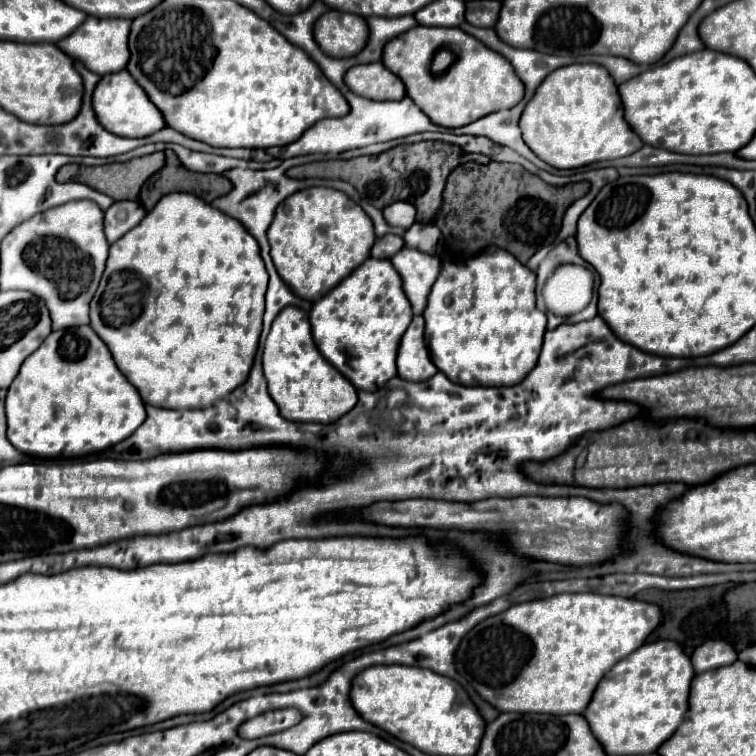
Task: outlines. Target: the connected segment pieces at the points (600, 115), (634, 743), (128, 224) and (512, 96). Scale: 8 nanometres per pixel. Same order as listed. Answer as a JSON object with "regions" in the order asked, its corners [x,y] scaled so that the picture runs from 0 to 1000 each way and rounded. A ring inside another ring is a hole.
{"regions":[[[[759,83],[730,94],[709,118],[704,134],[698,134],[688,171],[696,192],[735,224],[762,224],[791,213],[820,210],[852,192],[825,155],[817,112],[791,83]]],[[[865,848],[817,874],[786,914],[783,930],[772,940],[783,970],[804,999],[865,996],[892,972],[910,940],[913,909],[918,898],[915,872],[894,848]]],[[[153,266],[138,279],[138,308],[143,321],[156,319],[164,308],[169,308],[175,300],[180,300],[188,287],[193,284],[193,276],[183,266]]],[[[548,36],[532,46],[526,46],[521,54],[511,57],[511,65],[505,70],[505,83],[521,97],[526,99],[534,112],[537,112],[537,123],[542,131],[548,131],[548,136],[577,163],[585,168],[611,168],[619,165],[622,160],[630,160],[632,155],[643,155],[648,149],[664,147],[664,144],[677,144],[680,139],[685,139],[685,134],[690,134],[693,128],[693,112],[685,104],[685,99],[680,97],[680,89],[675,86],[675,81],[669,81],[669,75],[664,75],[661,70],[653,70],[651,65],[646,65],[643,60],[638,60],[638,54],[622,49],[619,44],[614,44],[611,38],[590,38],[590,36]],[[587,60],[601,60],[601,73],[603,81],[587,94],[574,99],[569,94],[569,83],[574,78],[574,70],[579,65],[585,65]]]]}

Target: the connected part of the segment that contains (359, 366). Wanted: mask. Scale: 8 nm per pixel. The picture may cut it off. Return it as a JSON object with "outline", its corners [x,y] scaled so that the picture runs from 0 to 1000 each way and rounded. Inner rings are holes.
{"outline":[[[487,340],[474,356],[468,356],[452,374],[447,374],[437,388],[421,396],[410,409],[413,446],[423,467],[437,478],[471,515],[495,517],[511,509],[516,499],[524,499],[524,462],[529,446],[545,425],[545,403],[532,382],[532,369],[513,343]]]}

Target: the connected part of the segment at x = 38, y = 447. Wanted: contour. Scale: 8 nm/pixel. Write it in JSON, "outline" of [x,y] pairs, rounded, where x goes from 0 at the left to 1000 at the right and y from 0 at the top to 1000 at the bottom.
{"outline":[[[119,430],[69,438],[61,451],[26,485],[7,526],[9,579],[26,599],[58,607],[108,606],[108,602],[132,599],[161,581],[172,578],[193,554],[190,533],[177,509],[161,499],[151,483],[138,451]]]}

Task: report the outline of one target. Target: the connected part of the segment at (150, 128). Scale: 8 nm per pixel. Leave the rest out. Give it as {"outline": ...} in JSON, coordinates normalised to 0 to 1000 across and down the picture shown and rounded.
{"outline":[[[169,94],[146,97],[132,104],[124,120],[124,147],[130,147],[130,160],[135,168],[161,181],[196,181],[220,168],[220,160],[209,142],[193,128],[190,118],[177,107],[177,102],[172,102]]]}

